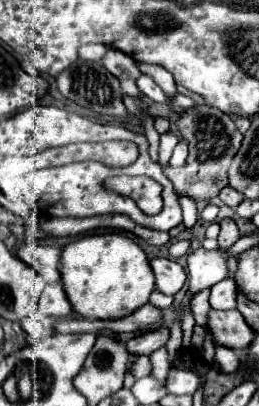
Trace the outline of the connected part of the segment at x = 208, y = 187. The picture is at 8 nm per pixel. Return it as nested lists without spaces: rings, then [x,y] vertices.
[[[209,104],[195,106],[195,108],[187,110],[185,114],[181,114],[177,120],[177,126],[179,126],[181,138],[189,140],[189,156],[185,160],[185,166],[181,166],[181,168],[173,168],[171,164],[161,166],[161,168],[165,170],[165,176],[173,182],[177,194],[187,196],[195,202],[207,204],[213,198],[217,198],[219,192],[229,184],[227,170],[229,170],[229,164],[233,162],[233,156],[241,148],[243,134],[235,128],[235,122],[229,114],[225,114],[219,108],[213,108]]]

